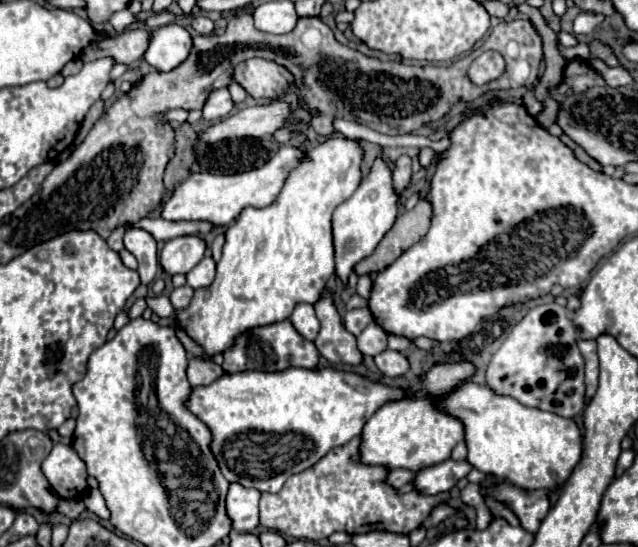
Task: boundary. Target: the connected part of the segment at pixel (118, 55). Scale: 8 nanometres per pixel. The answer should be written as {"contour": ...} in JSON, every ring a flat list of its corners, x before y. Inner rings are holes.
{"contour":[[134,29,118,37,110,35,110,39,104,39,100,43,90,43,80,53,80,59,86,63,102,57,112,57,116,63,124,63,130,67,134,61,142,59,146,47,148,47,148,33,142,29]]}

